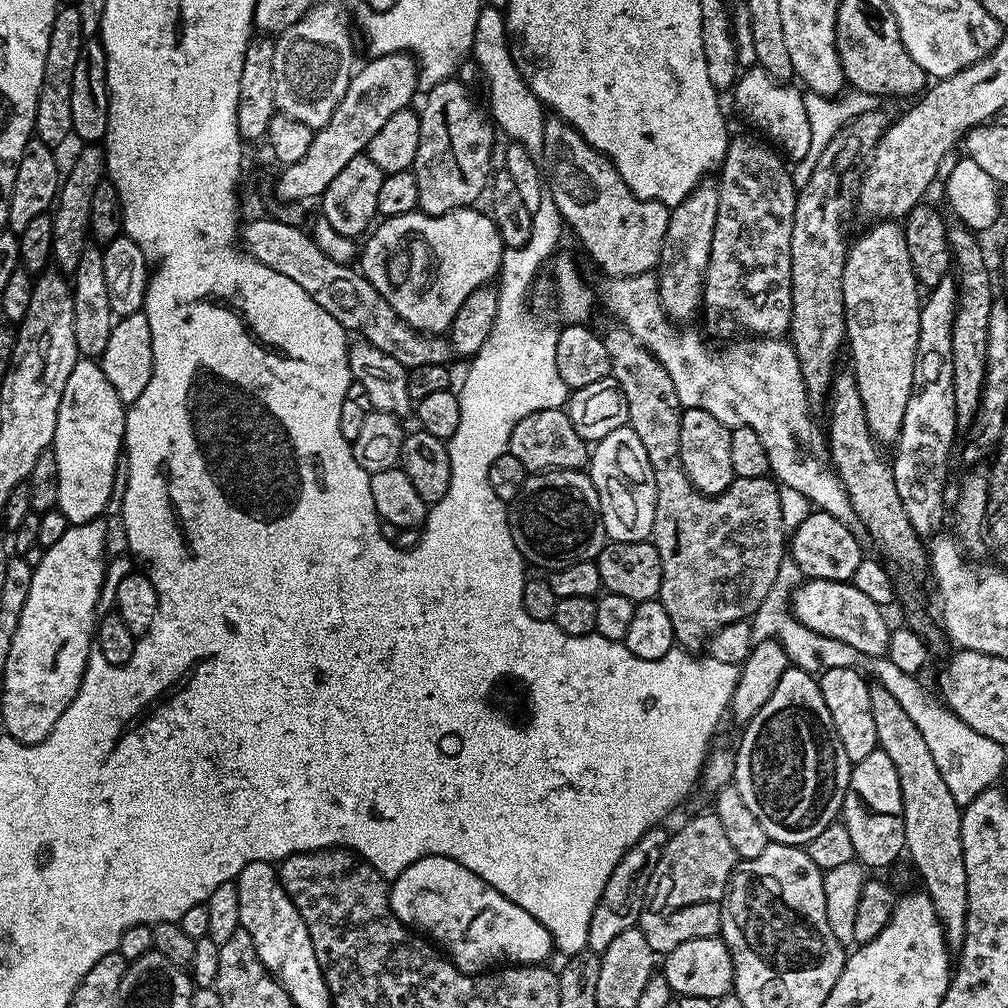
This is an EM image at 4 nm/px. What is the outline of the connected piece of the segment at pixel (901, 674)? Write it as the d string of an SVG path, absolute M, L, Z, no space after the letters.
M791 558L784 559L780 563L774 586L766 594L762 606L750 618L753 641L779 640L786 650L789 661L795 667L813 674L835 668L863 670L875 683L881 684L890 694L894 694L898 706L902 706L902 710L910 714L914 726L918 726L918 731L922 733L922 739L925 740L931 756L934 757L934 763L942 773L942 779L946 781L950 794L954 794L954 802L958 802L961 806L969 804L974 802L974 798L978 798L978 794L993 787L1004 770L1005 745L978 734L978 730L970 730L970 726L966 726L966 722L955 716L933 693L932 697L919 684L916 676L906 674L906 670L898 670L898 666L894 666L894 662L890 662L887 656L867 656L854 650L854 646L846 646L846 642L826 638L810 630L802 622L798 622L790 611L789 600L801 583L800 567Z

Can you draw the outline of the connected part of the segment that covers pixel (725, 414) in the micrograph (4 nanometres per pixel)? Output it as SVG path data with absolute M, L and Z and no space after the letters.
M647 275L609 279L604 288L604 304L609 314L616 316L612 318L628 328L666 366L681 409L706 410L727 428L754 430L762 438L762 446L766 446L769 473L787 491L789 488L805 496L819 511L855 529L854 506L850 506L836 469L830 466L825 433L808 413L806 386L791 343L784 338L736 338L725 352L711 352L707 342L688 328L692 326L677 326L659 315L648 316L648 279Z

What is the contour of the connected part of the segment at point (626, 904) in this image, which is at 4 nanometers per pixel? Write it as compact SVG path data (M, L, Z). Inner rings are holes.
M657 826L644 833L644 836L630 850L624 852L624 857L614 866L614 874L610 874L610 882L606 882L606 890L602 890L602 898L598 898L598 906L594 906L594 914L590 918L590 934L588 948L599 954L622 934L622 930L637 927L640 922L640 913L644 911L648 884L654 874L654 866L658 866L658 858L666 846L669 838L667 831Z

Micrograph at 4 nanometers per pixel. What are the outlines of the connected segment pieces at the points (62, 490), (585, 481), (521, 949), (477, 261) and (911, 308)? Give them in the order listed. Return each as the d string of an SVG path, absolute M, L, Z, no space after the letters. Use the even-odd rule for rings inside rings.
M95 359L77 360L62 402L58 406L58 422L50 451L58 462L58 498L56 507L66 514L69 525L85 524L101 519L114 485L115 464L124 446L126 405L110 384L101 365Z
M554 468L529 475L516 500L508 508L508 525L521 556L529 565L537 564L543 570L574 566L574 562L595 560L605 546L604 519L600 513L598 490L587 471L574 468Z
M424 856L406 866L391 881L388 901L394 915L443 949L459 972L484 974L493 966L540 966L554 952L552 935L538 918L445 856Z
M476 206L456 208L445 216L427 216L419 210L390 216L381 219L363 241L364 253L358 263L359 271L411 328L429 334L447 333L462 302L466 302L466 298L470 298L470 294L474 294L477 288L491 285L497 279L504 243L491 215L487 211L479 212L478 209Z
M876 222L871 226L873 228L869 232L864 232L856 241L851 241L846 266L842 270L844 330L847 351L852 351L850 371L858 382L858 394L862 394L862 410L866 410L866 422L870 426L872 437L881 446L892 446L900 436L906 402L910 402L910 386L914 382L922 292L916 283L910 250L906 250L903 227L896 222Z

